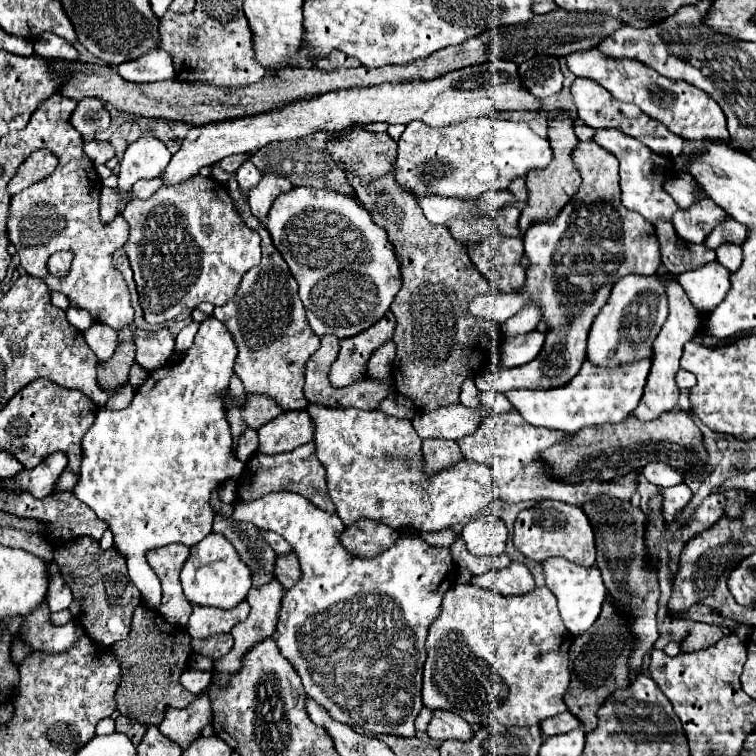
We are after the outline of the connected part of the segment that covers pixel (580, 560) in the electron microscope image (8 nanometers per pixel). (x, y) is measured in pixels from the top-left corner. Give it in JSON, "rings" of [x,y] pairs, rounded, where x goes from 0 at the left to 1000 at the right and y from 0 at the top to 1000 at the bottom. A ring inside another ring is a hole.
{"rings":[[[714,663],[701,673],[685,679],[680,702],[677,702],[680,724],[693,734],[712,745],[725,737],[749,737],[772,750],[786,747],[786,700],[780,700],[780,689],[775,689],[775,679],[767,671],[757,671],[741,663]]]}

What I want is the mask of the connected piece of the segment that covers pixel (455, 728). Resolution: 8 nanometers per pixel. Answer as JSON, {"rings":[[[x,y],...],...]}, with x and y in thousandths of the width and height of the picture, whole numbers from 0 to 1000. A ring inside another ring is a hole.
{"rings":[[[571,940],[571,951],[566,956],[566,972],[571,978],[611,978],[619,980],[624,975],[624,959],[619,954],[614,954],[611,948],[595,943],[595,940]]]}

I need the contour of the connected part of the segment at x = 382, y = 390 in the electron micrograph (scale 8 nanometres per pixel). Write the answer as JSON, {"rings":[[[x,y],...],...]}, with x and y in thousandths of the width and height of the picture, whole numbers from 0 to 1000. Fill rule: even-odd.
{"rings":[[[426,443],[426,446],[423,446],[423,462],[410,472],[410,478],[405,480],[405,488],[402,488],[402,499],[405,499],[402,525],[407,528],[407,533],[421,533],[421,536],[439,538],[439,541],[460,541],[460,538],[481,541],[481,544],[500,541],[503,530],[521,520],[519,499],[513,499],[511,504],[503,504],[503,501],[495,501],[489,493],[481,493],[468,509],[442,512],[442,509],[437,509],[434,493],[437,493],[439,480],[442,480],[444,472],[447,472],[447,464],[450,464],[450,456],[447,456],[447,448],[444,448],[442,443]]]}

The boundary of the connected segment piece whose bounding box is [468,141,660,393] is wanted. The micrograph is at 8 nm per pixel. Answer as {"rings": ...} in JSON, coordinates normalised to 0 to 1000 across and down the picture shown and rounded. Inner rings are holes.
{"rings":[[[765,187],[757,210],[767,226],[770,245],[765,255],[757,261],[754,271],[749,271],[733,292],[709,292],[696,306],[693,337],[698,340],[701,348],[696,353],[696,372],[690,382],[677,388],[632,390],[630,398],[624,398],[619,406],[627,419],[661,427],[667,422],[680,419],[698,401],[709,401],[714,406],[717,425],[725,430],[720,459],[712,467],[712,472],[696,483],[677,487],[649,483],[642,492],[630,496],[627,503],[635,517],[672,520],[680,515],[733,515],[749,509],[767,491],[775,475],[775,446],[778,446],[780,427],[802,401],[812,374],[833,361],[865,364],[873,353],[873,332],[870,332],[865,300],[847,282],[836,282],[823,274],[820,247],[817,247],[817,210],[802,202],[794,192],[786,192],[786,187],[775,187],[775,189]]]}

